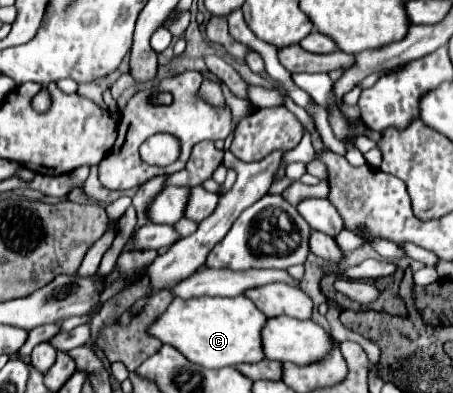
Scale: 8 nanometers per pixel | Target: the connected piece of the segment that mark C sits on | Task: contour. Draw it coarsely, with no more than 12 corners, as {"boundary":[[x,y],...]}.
{"boundary":[[246,296],[174,298],[148,328],[190,362],[262,362]]}

